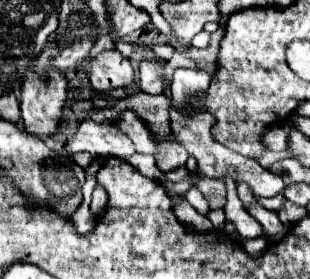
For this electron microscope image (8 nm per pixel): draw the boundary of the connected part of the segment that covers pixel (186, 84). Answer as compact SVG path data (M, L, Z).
M177 69L173 73L173 83L171 83L175 107L179 107L179 103L183 103L183 99L195 95L195 91L203 91L203 87L207 87L209 81L211 81L211 75L201 69L197 69L197 71Z

